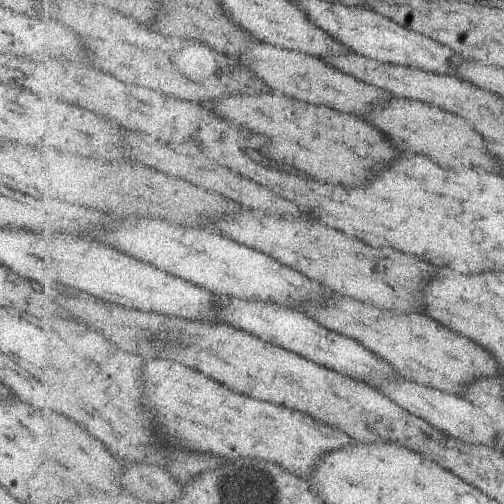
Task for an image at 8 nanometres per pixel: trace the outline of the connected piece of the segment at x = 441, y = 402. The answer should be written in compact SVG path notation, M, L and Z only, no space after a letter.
M405 378L389 380L389 382L381 380L381 384L377 384L377 388L383 390L385 396L395 400L399 406L409 410L411 414L427 420L429 424L433 424L435 428L447 432L453 438L459 438L459 440L469 442L469 444L479 444L479 442L487 444L487 446L497 444L495 428L491 426L485 412L481 408L473 406L469 400L459 398L457 394L447 394L447 392L441 392L441 390L433 390L433 388L427 388L423 384L417 384L417 382L411 382L411 380L405 380Z

